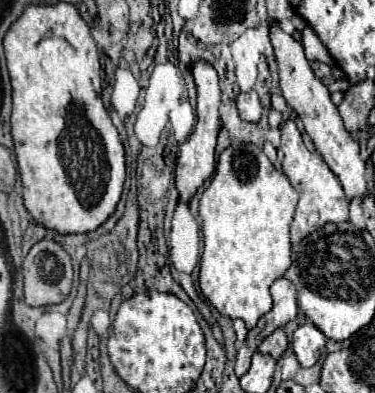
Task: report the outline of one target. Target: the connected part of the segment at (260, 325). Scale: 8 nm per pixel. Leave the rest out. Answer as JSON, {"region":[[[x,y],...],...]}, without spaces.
{"region":[[[280,277],[272,283],[270,293],[274,299],[274,307],[266,315],[260,317],[256,327],[248,331],[244,347],[238,349],[238,355],[236,355],[236,375],[238,377],[242,377],[250,369],[250,359],[254,351],[258,349],[258,345],[262,343],[262,339],[266,339],[274,329],[284,327],[288,321],[296,319],[296,313],[298,313],[296,287],[288,279]]]}

